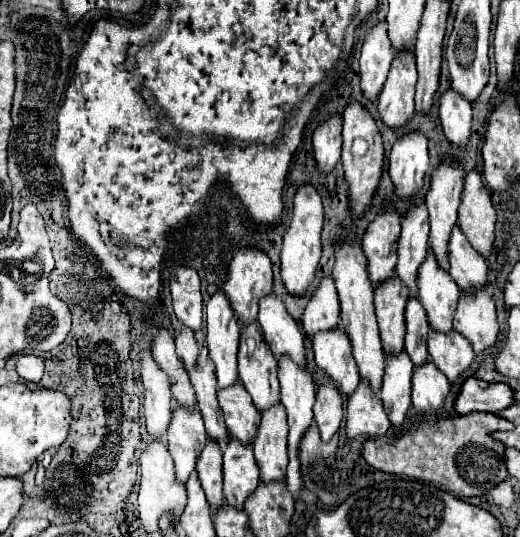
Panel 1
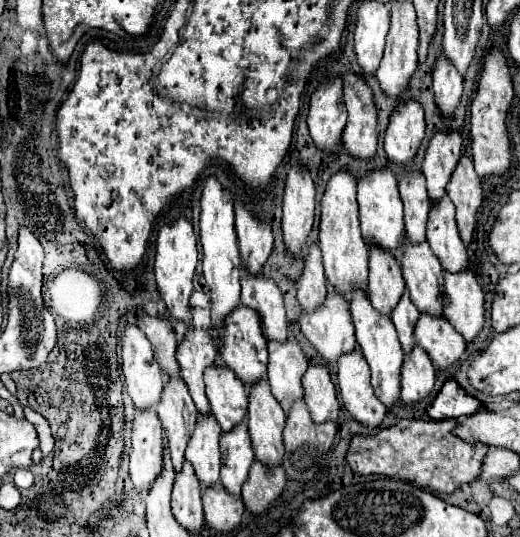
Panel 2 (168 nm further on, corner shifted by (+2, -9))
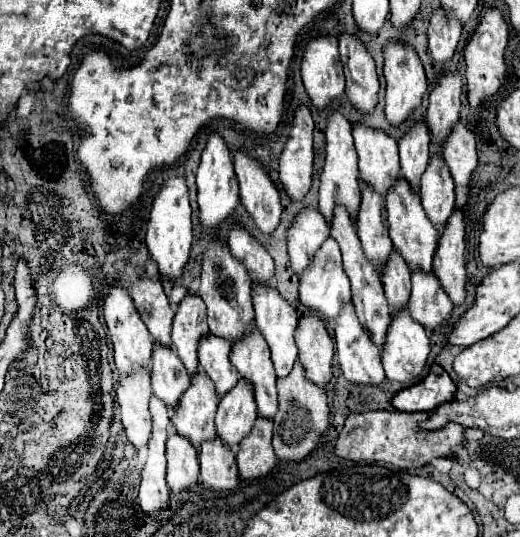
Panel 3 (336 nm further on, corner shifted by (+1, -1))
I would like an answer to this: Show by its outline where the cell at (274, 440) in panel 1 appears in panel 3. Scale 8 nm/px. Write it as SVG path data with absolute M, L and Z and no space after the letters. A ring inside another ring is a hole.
M254 328L250 338L236 342L232 346L230 360L238 368L244 380L252 384L254 400L258 404L258 414L262 418L274 418L278 412L278 392L276 392L276 374L270 360L270 350L266 340Z

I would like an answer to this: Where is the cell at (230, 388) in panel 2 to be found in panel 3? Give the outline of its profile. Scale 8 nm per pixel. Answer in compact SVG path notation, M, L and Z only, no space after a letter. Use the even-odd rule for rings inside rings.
M212 334L210 338L204 338L198 348L200 370L208 374L208 378L216 384L218 396L228 394L238 384L240 378L236 366L230 362L230 352L232 352L230 342L222 342Z

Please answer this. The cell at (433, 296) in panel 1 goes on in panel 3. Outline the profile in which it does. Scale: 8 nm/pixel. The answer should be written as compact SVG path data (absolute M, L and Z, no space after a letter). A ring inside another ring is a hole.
M398 182L398 190L394 190L390 198L386 198L386 210L388 210L390 238L394 244L394 252L398 252L406 260L410 272L430 274L440 234L438 230L434 230L432 222L426 218L420 206L420 198L414 198L414 194L410 194L410 186L406 186L406 182Z

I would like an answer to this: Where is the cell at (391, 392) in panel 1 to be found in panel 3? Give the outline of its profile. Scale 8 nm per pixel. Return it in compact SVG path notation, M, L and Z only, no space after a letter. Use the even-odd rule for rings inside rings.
M338 206L338 210L334 210L334 222L332 222L330 236L334 236L334 240L340 244L340 250L342 250L344 272L348 274L348 278L352 282L352 304L356 308L356 316L358 316L360 324L368 330L372 342L378 348L384 348L386 334L388 334L388 328L390 328L390 322L392 322L392 318L390 318L390 306L388 306L388 302L384 298L380 274L364 258L364 252L362 252L362 246L360 246L360 238L356 234L356 228L352 226L352 220L346 214L346 210L342 210L342 206Z

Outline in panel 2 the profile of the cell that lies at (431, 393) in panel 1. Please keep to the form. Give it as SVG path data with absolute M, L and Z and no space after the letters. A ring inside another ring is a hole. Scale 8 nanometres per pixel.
M413 346L413 350L403 358L401 366L401 400L411 404L423 400L431 394L435 384L435 366L431 358L421 350L421 346Z

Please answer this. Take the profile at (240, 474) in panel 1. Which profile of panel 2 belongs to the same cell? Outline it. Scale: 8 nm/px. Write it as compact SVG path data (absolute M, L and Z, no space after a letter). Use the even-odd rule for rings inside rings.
M239 422L229 434L221 434L221 484L227 492L241 494L241 486L253 460L255 454L249 446L249 430L245 430L245 422Z

